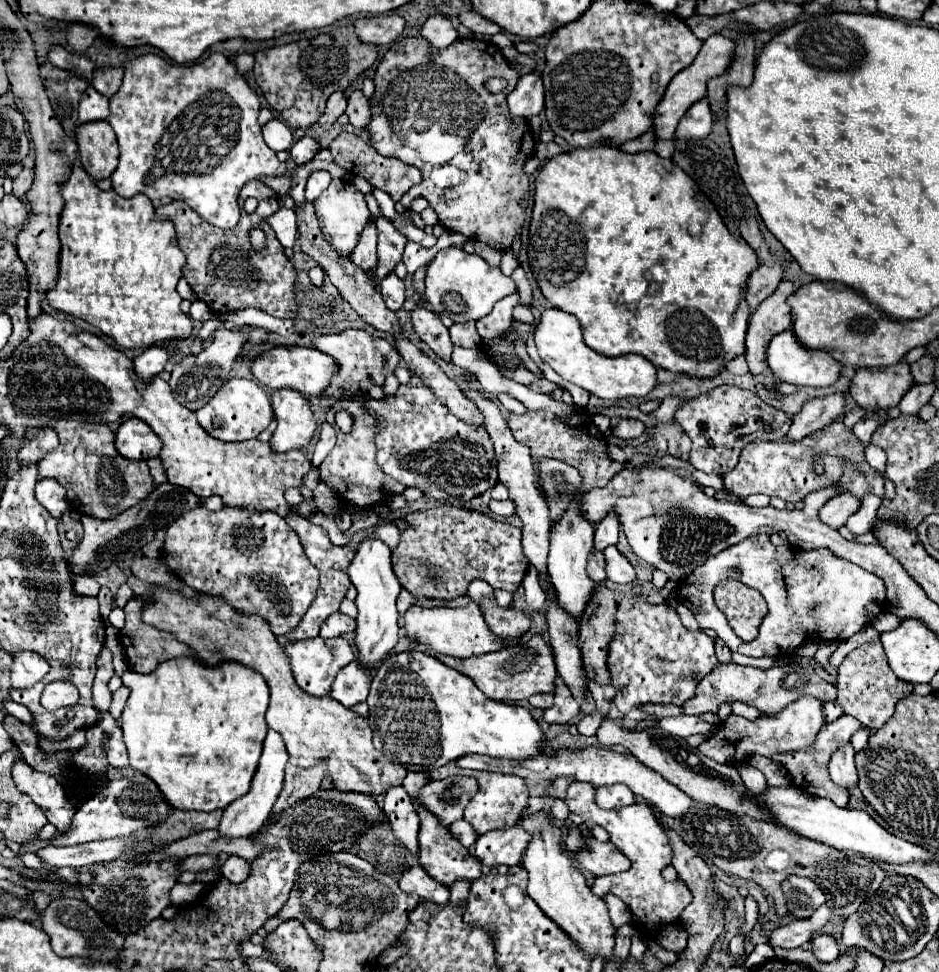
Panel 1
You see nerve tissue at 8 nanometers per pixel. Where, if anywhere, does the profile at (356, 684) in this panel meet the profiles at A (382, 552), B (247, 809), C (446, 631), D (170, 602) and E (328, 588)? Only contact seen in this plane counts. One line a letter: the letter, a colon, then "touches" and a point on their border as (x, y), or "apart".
A: touches (362, 665)
B: apart
C: apart
D: touches (339, 702)
E: apart

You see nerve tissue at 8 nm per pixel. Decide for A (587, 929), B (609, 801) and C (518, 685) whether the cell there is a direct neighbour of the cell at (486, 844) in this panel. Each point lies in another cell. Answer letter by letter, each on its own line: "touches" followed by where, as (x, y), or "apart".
A: touches (527, 833)
B: apart
C: apart

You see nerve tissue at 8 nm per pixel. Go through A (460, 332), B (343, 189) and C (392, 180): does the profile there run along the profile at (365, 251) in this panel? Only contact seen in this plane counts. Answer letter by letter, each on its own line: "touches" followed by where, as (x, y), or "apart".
A: apart
B: touches (360, 235)
C: apart

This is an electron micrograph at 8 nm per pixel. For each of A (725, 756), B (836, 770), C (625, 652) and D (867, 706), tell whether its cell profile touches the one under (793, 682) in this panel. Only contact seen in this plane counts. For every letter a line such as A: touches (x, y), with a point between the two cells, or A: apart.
A: touches (793, 702)
B: apart
C: touches (699, 682)
D: touches (835, 691)

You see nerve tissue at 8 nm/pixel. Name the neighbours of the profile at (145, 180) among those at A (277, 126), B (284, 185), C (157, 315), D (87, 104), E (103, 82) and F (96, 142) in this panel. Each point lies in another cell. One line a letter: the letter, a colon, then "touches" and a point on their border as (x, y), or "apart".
A: touches (266, 142)
B: touches (273, 177)
C: touches (134, 194)
D: touches (108, 108)
E: touches (120, 83)
F: touches (117, 145)

